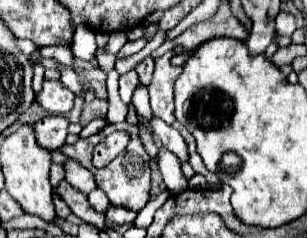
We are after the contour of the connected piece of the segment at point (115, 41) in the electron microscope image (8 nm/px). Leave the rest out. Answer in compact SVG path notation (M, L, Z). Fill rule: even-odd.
M117 31L117 33L111 35L109 45L107 45L107 51L109 53L117 53L125 43L127 43L127 33L125 31Z

